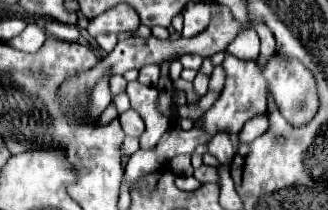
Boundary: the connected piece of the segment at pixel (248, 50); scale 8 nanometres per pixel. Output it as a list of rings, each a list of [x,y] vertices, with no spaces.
[[[250,29],[238,31],[236,39],[228,45],[228,51],[238,59],[252,59],[252,61],[258,59],[258,49],[260,49],[258,35],[256,31],[250,31]]]

